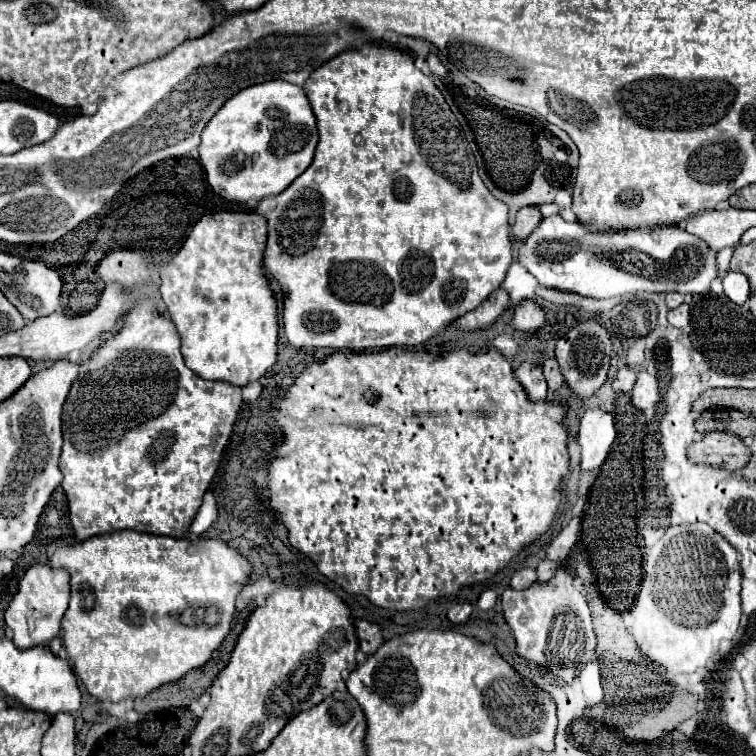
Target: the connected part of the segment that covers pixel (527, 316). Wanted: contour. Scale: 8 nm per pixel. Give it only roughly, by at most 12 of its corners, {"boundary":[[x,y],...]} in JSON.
{"boundary":[[535,302],[517,304],[513,324],[535,332],[545,324],[545,310]]}

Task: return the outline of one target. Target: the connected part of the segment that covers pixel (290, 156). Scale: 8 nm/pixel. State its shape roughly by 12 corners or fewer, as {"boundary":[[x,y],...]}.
{"boundary":[[303,88],[229,98],[201,134],[211,188],[281,194],[313,162]]}

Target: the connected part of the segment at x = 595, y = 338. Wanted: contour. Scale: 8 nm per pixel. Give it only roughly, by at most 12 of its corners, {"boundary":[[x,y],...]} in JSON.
{"boundary":[[579,322],[557,340],[555,358],[571,392],[603,386],[609,332]]}

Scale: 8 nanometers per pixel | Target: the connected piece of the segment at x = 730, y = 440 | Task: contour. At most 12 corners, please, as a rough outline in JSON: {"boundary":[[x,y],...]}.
{"boundary":[[709,432],[687,450],[693,464],[741,470],[749,446]]}

